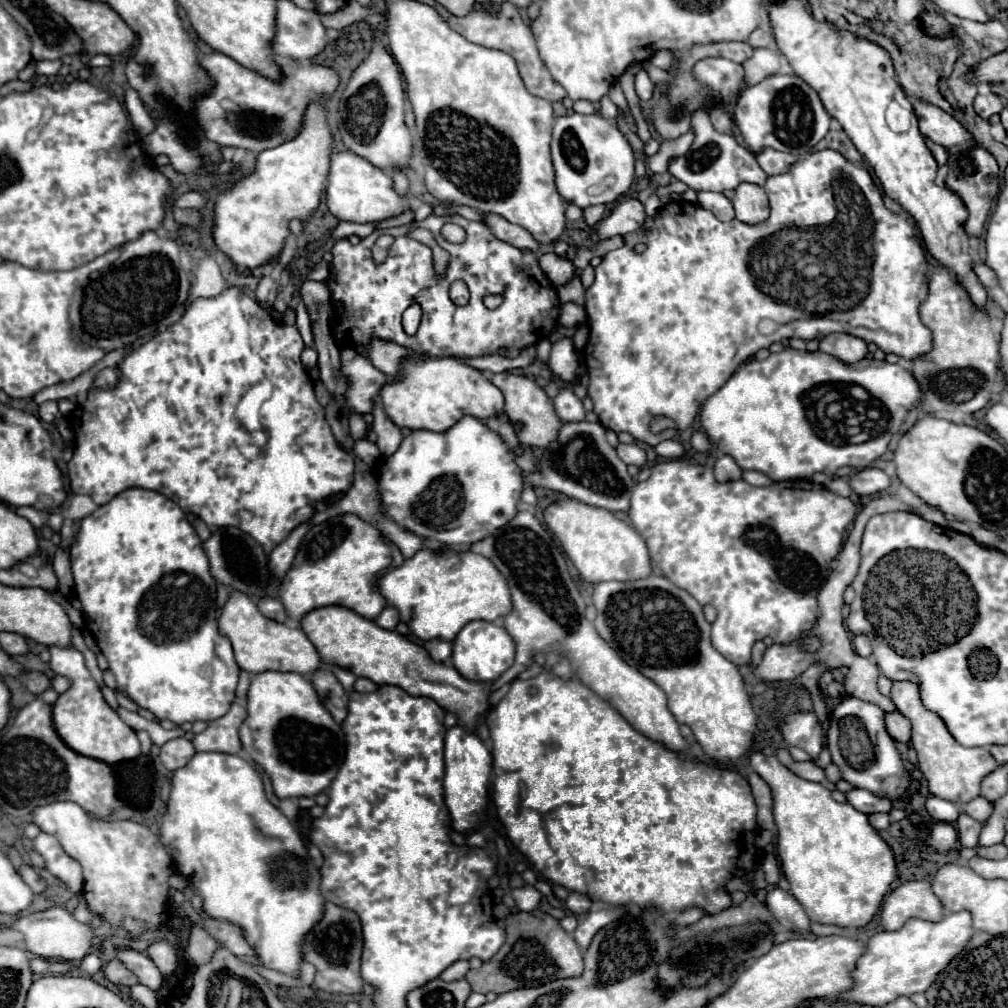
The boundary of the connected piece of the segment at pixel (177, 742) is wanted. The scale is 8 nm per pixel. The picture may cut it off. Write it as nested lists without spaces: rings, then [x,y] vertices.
[[[186,738],[168,740],[168,742],[160,748],[160,760],[162,760],[162,764],[164,764],[170,772],[186,766],[186,764],[192,760],[194,754],[196,754],[196,748],[194,748],[194,744],[192,744],[190,740],[186,740]]]

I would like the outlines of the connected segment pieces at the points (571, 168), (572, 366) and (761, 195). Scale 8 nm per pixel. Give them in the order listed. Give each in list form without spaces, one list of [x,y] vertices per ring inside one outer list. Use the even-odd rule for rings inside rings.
[[[568,114],[560,116],[554,122],[554,132],[552,132],[552,162],[554,162],[554,172],[556,172],[556,190],[562,196],[564,202],[576,204],[578,208],[588,208],[596,204],[612,204],[618,200],[618,196],[626,194],[634,182],[634,164],[636,164],[636,154],[634,148],[630,146],[628,138],[618,130],[618,126],[610,120],[604,120],[600,114]]]
[[[560,340],[552,346],[552,354],[550,354],[550,370],[554,372],[554,376],[566,380],[566,382],[574,382],[576,380],[576,370],[578,370],[578,360],[574,354],[574,346],[572,340]]]
[[[740,184],[736,188],[734,194],[734,210],[736,210],[736,218],[744,224],[760,224],[768,218],[768,198],[764,188],[756,186],[756,184]]]

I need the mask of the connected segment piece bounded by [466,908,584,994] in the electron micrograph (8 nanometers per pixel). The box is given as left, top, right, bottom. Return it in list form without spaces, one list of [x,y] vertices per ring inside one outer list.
[[[536,908],[532,912],[514,912],[506,918],[504,946],[478,970],[468,970],[466,980],[472,992],[502,994],[514,988],[534,988],[550,980],[582,976],[582,970],[582,954],[574,938],[560,928],[556,918]]]

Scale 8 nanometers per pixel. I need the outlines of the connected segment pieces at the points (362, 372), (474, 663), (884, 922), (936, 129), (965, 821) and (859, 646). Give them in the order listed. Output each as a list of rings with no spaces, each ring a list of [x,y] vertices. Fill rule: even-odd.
[[[344,348],[340,352],[340,358],[342,374],[350,380],[350,388],[346,392],[346,406],[360,414],[372,412],[378,400],[378,392],[386,382],[392,382],[394,378],[376,370],[368,358],[356,354],[352,348]]]
[[[474,620],[468,622],[454,638],[452,664],[466,680],[494,682],[500,674],[504,674],[514,664],[514,654],[516,654],[516,644],[504,626],[494,622]]]
[[[914,880],[890,892],[880,908],[880,926],[884,930],[898,930],[910,918],[942,920],[944,910],[940,900],[930,890],[930,880]]]
[[[912,98],[912,106],[918,116],[918,128],[926,138],[946,146],[950,152],[970,150],[976,146],[974,138],[938,106],[920,98]]]
[[[960,814],[960,818],[956,820],[956,830],[958,830],[958,842],[962,848],[974,848],[978,844],[978,836],[983,825],[970,818],[968,814]]]
[[[854,636],[854,650],[856,650],[860,656],[870,656],[870,654],[872,654],[870,640],[868,640],[866,636]]]

